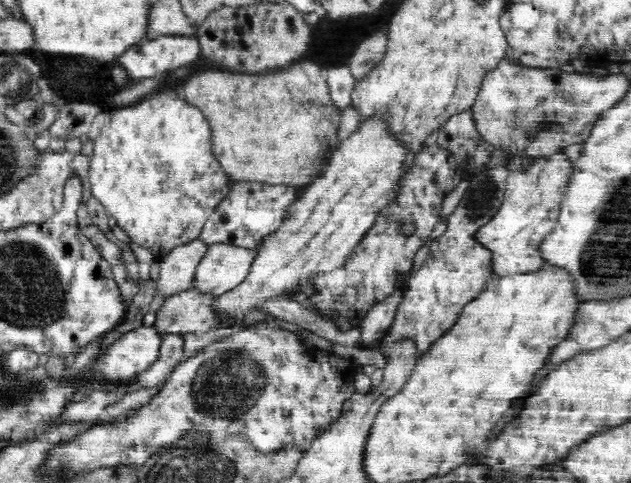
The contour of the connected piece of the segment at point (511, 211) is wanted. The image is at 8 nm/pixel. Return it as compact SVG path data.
M563 151L541 155L533 160L525 171L513 170L509 175L505 201L499 213L477 232L478 240L493 251L492 266L498 275L525 273L547 265L540 247L558 224L561 206L569 191L569 182L575 175L577 162L573 163Z

